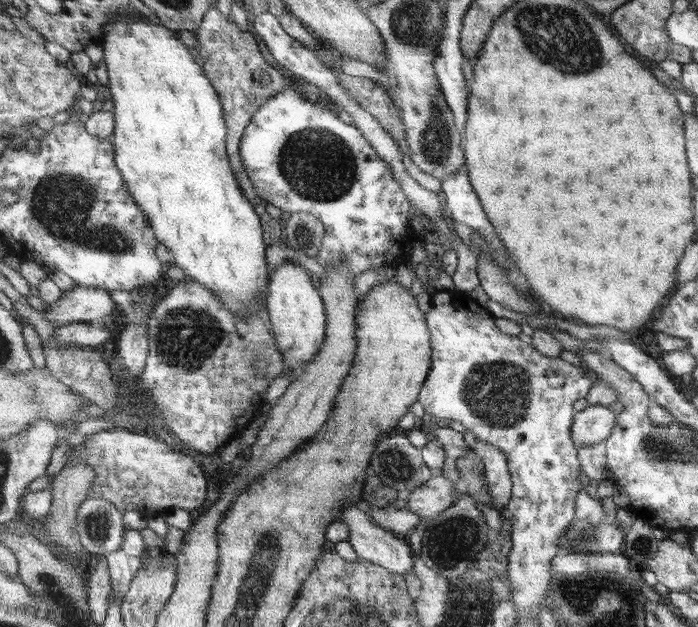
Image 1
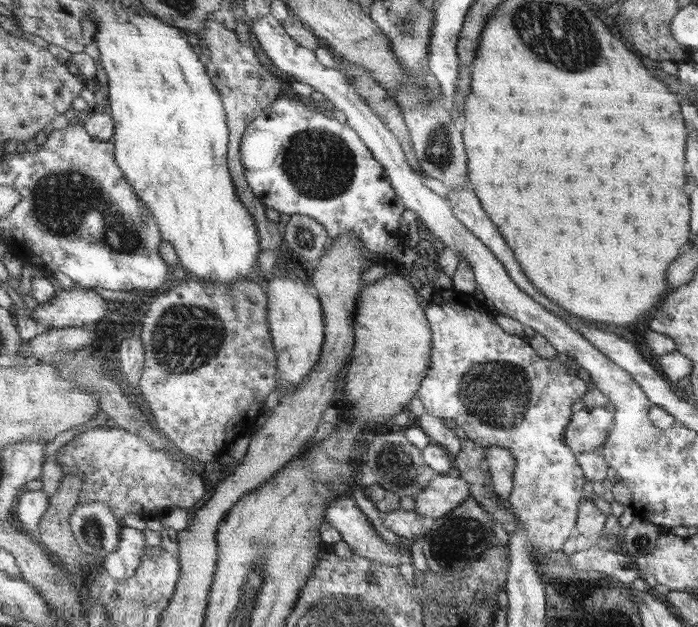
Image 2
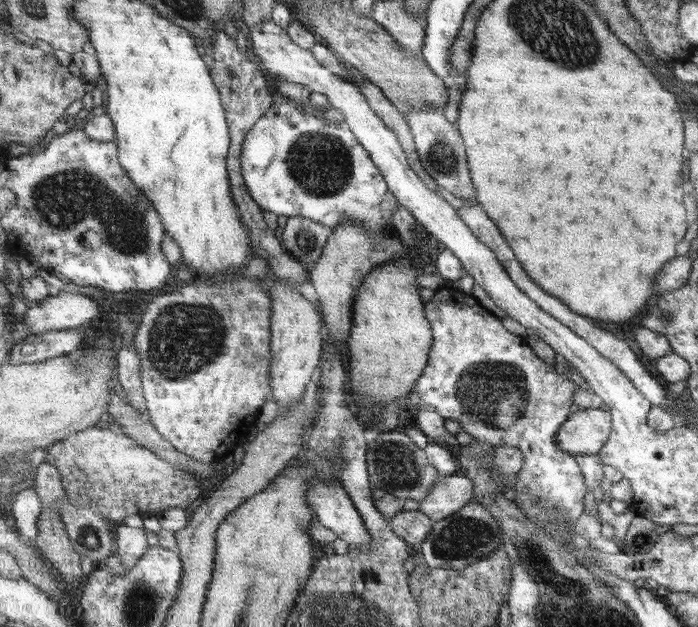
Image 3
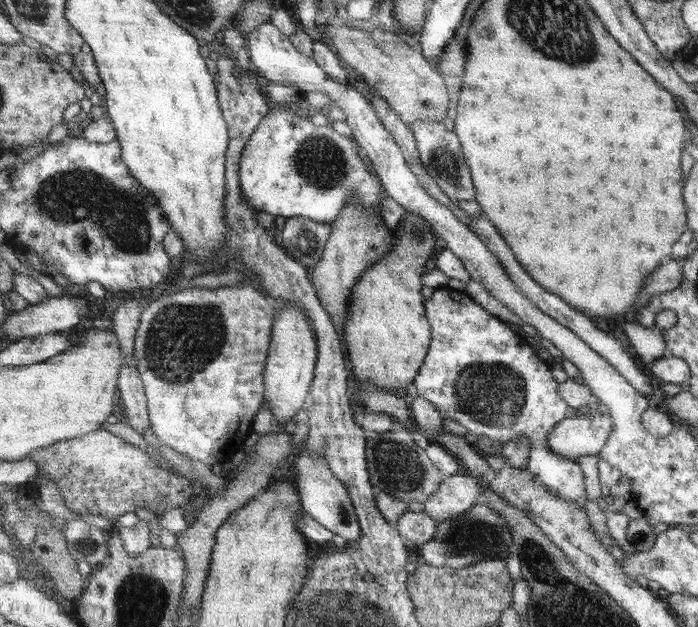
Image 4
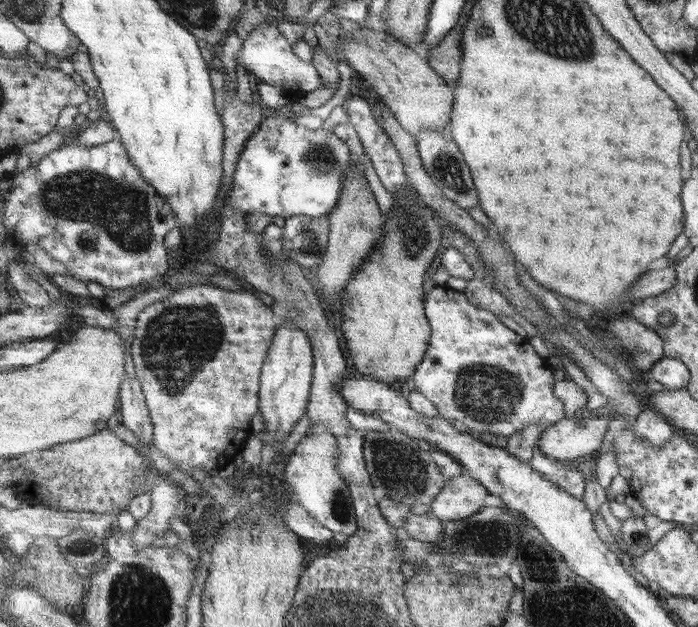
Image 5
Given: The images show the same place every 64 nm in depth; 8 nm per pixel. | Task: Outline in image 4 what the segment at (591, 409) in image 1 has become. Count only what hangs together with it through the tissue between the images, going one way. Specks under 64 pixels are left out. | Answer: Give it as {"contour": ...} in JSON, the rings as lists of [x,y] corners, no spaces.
{"contour":[[[583,410],[561,420],[549,432],[549,447],[553,453],[568,459],[599,455],[610,438],[614,422],[612,415]]]}

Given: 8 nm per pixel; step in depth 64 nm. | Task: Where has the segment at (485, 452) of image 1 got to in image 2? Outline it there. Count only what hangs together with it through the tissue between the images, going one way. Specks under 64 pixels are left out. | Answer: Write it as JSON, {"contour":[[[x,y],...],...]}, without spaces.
{"contour":[[[486,447],[487,462],[489,462],[495,492],[502,500],[509,500],[515,486],[515,465],[517,460],[509,448]]]}

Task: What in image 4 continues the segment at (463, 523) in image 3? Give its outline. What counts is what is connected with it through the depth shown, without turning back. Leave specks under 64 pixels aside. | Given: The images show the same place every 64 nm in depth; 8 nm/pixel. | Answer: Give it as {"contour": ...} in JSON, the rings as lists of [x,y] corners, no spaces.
{"contour":[[[485,502],[473,506],[473,509],[446,521],[439,521],[434,541],[418,547],[418,558],[436,568],[448,567],[463,569],[468,566],[507,558],[514,549],[513,532],[509,528],[509,520],[495,512]]]}

